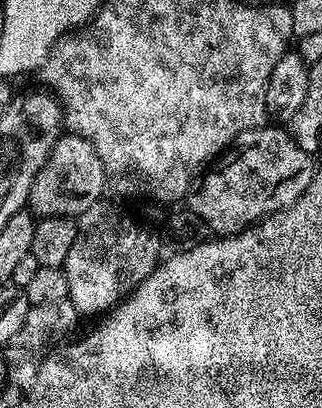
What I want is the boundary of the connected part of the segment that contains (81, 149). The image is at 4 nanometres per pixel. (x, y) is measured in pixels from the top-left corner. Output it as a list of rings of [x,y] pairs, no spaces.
[[[66,132],[55,142],[36,180],[32,180],[28,209],[38,218],[77,216],[99,202],[107,190],[106,173],[96,150],[80,136]]]

